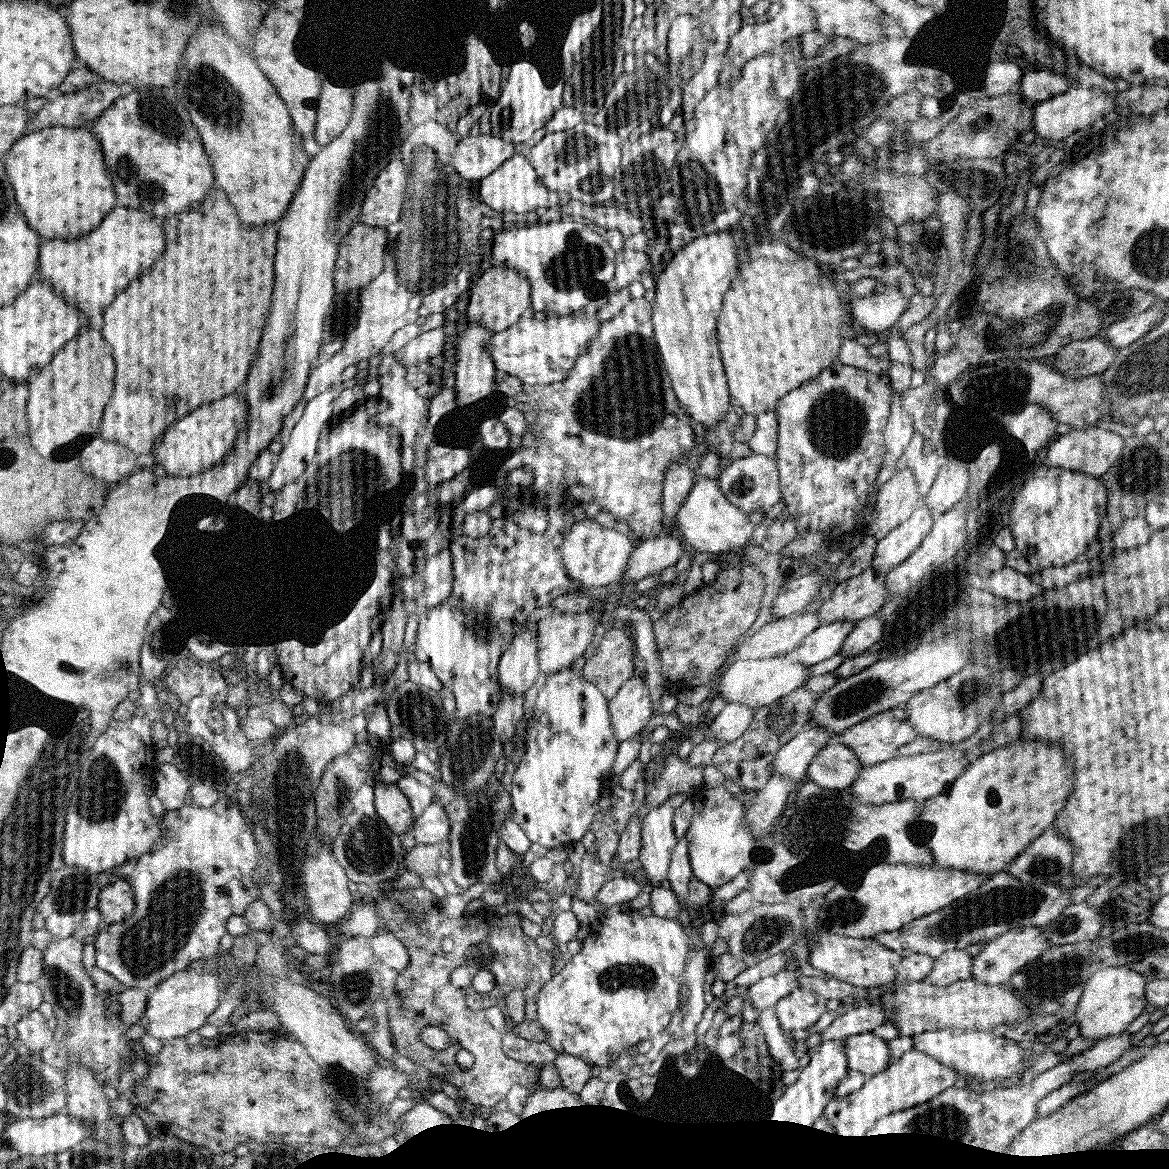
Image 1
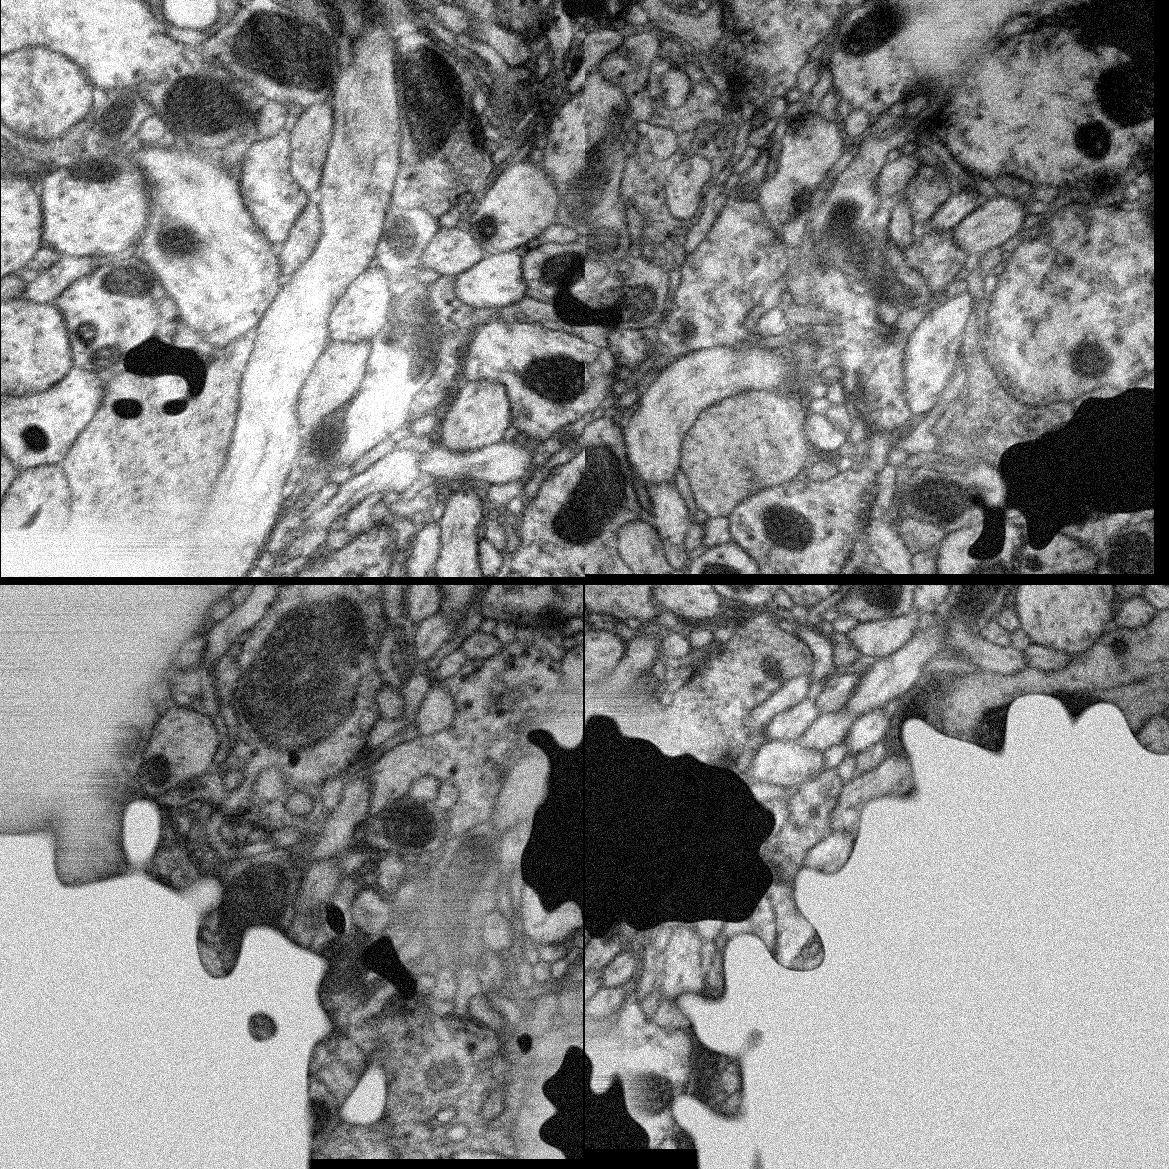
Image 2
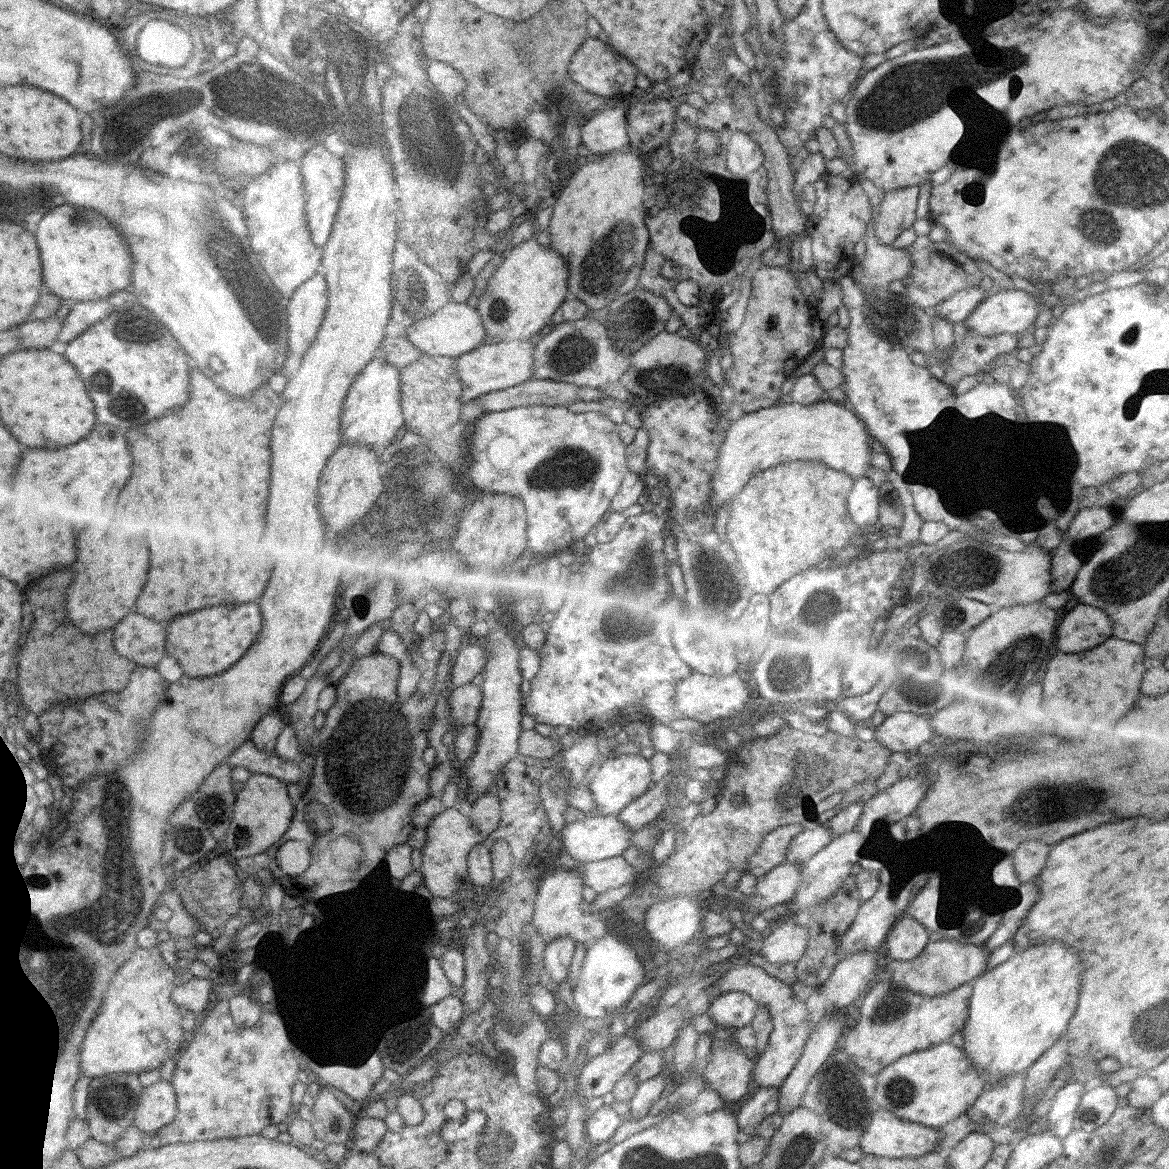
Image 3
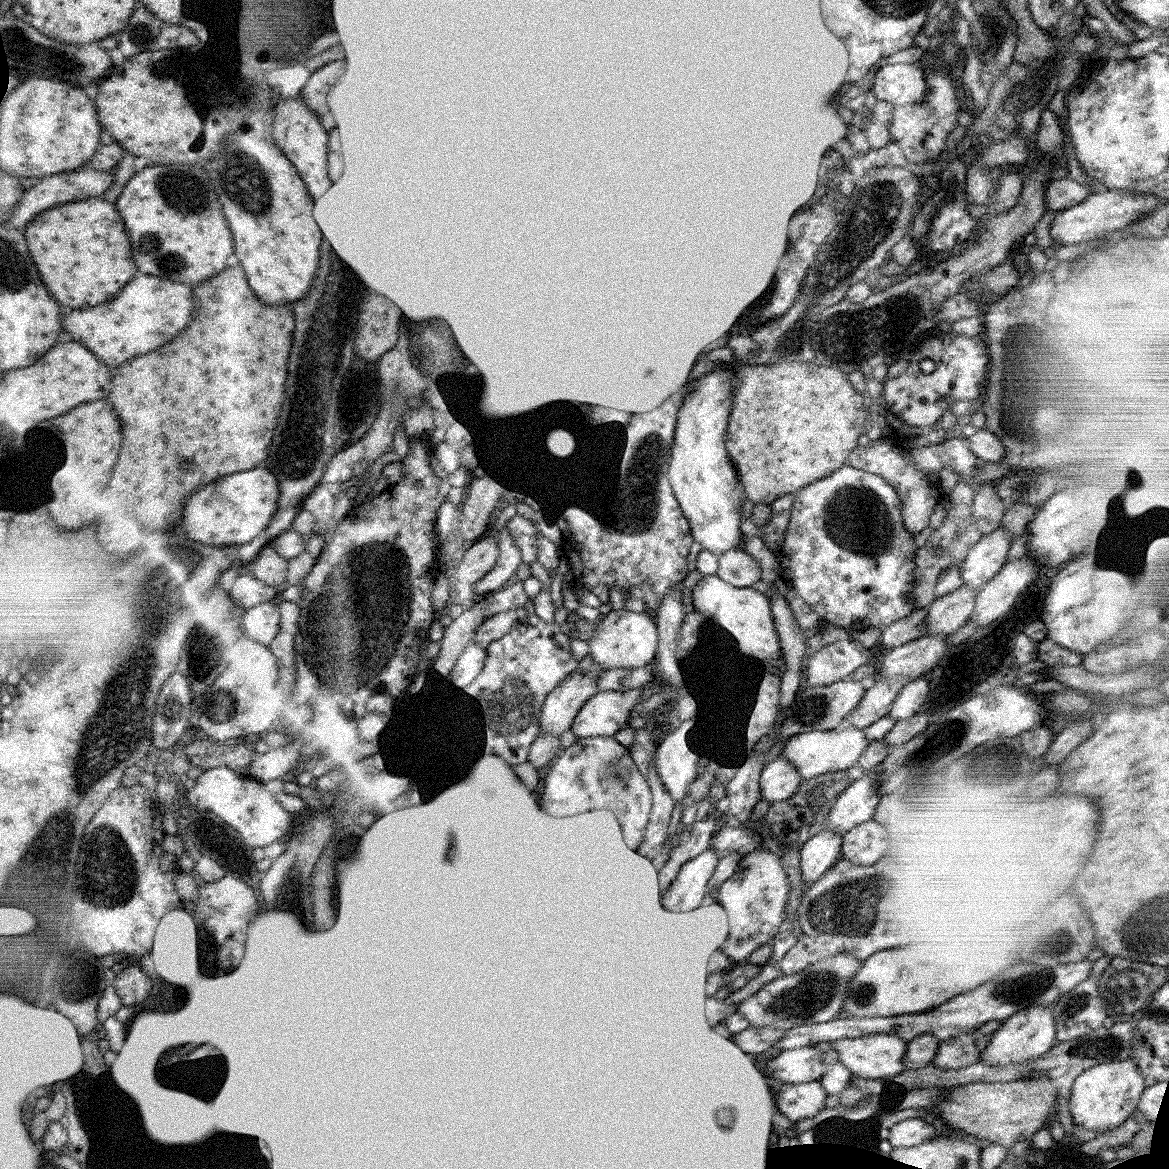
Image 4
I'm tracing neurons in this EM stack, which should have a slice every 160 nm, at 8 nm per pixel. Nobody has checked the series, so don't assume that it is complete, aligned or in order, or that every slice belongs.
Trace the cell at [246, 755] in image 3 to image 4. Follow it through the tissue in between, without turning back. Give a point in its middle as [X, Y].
[262, 623]

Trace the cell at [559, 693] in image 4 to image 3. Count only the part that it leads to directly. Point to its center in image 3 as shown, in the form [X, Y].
[557, 915]

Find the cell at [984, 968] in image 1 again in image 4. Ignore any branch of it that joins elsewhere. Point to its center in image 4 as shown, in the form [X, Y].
[1027, 1036]

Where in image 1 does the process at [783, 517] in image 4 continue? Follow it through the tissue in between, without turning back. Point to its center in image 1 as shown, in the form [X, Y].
[764, 443]

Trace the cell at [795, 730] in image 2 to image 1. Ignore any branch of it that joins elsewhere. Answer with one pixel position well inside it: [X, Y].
[781, 637]

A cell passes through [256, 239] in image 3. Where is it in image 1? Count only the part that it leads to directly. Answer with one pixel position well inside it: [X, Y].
[283, 56]

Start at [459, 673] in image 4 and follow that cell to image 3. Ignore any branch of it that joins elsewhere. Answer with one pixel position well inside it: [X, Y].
[487, 812]

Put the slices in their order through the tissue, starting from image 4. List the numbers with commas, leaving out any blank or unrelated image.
4, 1, 2, 3

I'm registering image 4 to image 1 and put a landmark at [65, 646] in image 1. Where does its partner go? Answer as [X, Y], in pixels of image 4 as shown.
[73, 714]

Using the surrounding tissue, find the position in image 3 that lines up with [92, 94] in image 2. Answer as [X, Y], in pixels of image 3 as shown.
[79, 132]

